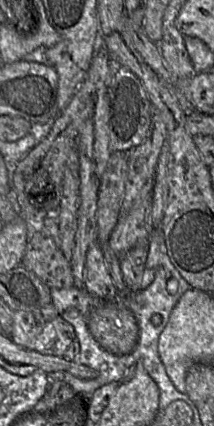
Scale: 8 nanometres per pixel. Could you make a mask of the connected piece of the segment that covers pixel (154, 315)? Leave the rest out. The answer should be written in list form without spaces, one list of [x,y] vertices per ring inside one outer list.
[[[159,228],[149,234],[146,268],[155,271],[155,278],[145,289],[120,292],[114,298],[104,299],[76,287],[50,288],[51,303],[56,307],[59,315],[74,327],[75,338],[80,343],[79,353],[70,362],[87,366],[96,372],[96,377],[93,379],[80,379],[65,371],[49,374],[50,379],[64,381],[73,386],[76,391],[90,396],[95,390],[111,382],[124,382],[126,370],[137,362],[142,362],[143,369],[159,387],[160,410],[174,401],[189,400],[189,397],[179,392],[170,380],[158,353],[159,337],[181,296],[168,292],[168,281],[183,279],[165,253],[163,238]]]

